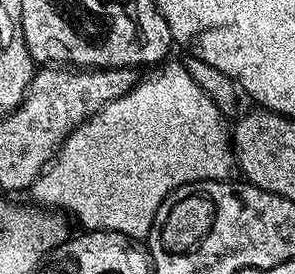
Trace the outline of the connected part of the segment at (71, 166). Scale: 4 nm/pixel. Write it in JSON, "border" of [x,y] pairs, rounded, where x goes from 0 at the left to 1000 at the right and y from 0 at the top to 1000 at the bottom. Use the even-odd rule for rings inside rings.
{"border":[[[556,230],[546,255],[539,255],[553,263],[532,266],[529,277],[512,277],[502,292],[475,288],[458,318],[434,328],[420,350],[397,358],[383,372],[369,372],[325,423],[302,427],[278,460],[254,467],[234,485],[227,515],[186,558],[186,580],[146,617],[142,635],[122,650],[115,672],[98,690],[98,712],[119,726],[108,734],[122,748],[163,766],[210,766],[244,792],[254,785],[281,814],[278,828],[295,839],[407,847],[447,869],[492,869],[512,850],[512,828],[529,818],[525,785],[532,781],[532,752],[546,752],[546,737],[559,737],[559,723],[576,701],[671,657],[763,657],[786,639],[783,624],[790,631],[800,624],[803,602],[776,493],[773,442],[763,434],[756,412],[742,405],[736,383],[715,369],[708,343],[695,343],[695,328],[681,328],[681,314],[668,314],[668,299],[654,299],[654,285],[634,255],[631,230],[580,230]]]}

